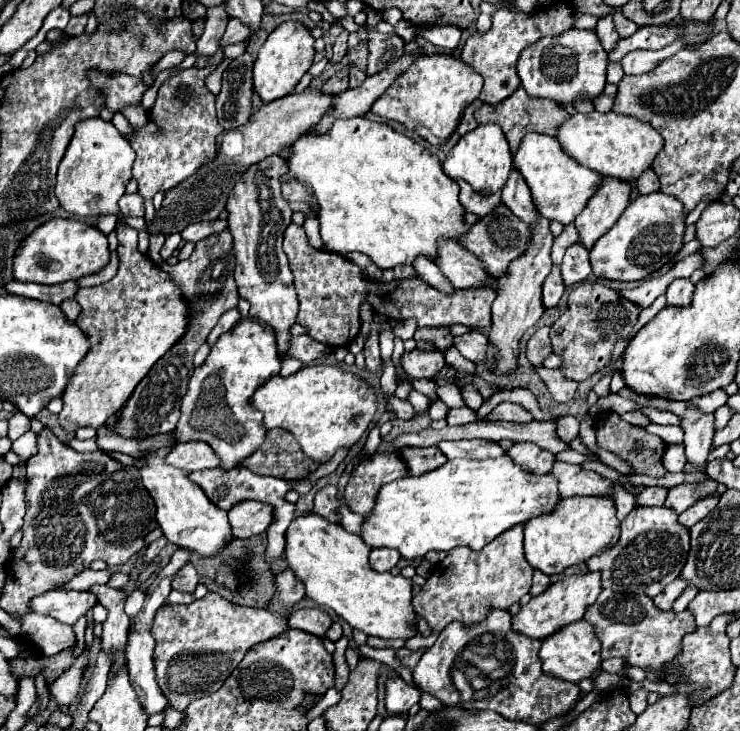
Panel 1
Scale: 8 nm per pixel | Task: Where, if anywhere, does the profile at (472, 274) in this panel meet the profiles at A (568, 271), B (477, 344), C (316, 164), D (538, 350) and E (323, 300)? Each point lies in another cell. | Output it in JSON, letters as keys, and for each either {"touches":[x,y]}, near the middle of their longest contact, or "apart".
{"A":"apart","B":"apart","C":{"touches":[437,243]},"D":"apart","E":{"touches":[473,287]}}

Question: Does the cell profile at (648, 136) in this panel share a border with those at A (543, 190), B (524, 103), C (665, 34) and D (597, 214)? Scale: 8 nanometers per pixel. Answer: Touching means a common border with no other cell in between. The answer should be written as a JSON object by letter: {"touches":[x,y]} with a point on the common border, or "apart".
{"A":{"touches":[575,159]},"B":{"touches":[559,126]},"C":"apart","D":{"touches":[616,178]}}

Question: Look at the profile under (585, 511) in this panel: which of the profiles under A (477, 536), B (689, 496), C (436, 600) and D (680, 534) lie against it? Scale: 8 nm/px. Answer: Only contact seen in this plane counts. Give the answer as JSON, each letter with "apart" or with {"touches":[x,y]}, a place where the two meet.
{"A":{"touches":[544,513]},"B":"apart","C":{"touches":[523,548]},"D":{"touches":[610,546]}}

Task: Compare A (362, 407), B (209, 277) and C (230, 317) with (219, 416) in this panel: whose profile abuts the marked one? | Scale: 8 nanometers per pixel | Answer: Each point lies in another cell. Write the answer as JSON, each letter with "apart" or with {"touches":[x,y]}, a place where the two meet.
{"A":{"touches":[256,408]},"B":{"touches":[182,397]},"C":{"touches":[225,331]}}

